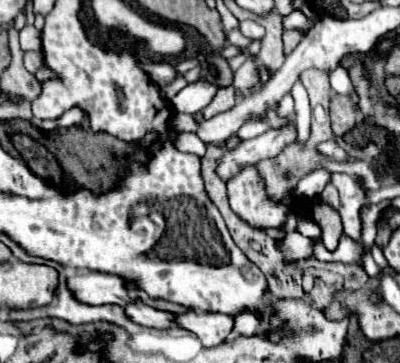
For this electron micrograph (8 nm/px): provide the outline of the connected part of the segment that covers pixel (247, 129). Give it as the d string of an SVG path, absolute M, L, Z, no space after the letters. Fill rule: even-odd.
M252 121L249 122L245 125L243 125L243 127L241 127L241 129L239 129L239 131L237 131L237 135L238 137L241 139L241 143L244 140L250 140L253 139L259 135L262 135L263 133L265 133L266 131L268 131L269 129L273 129L270 124L267 121ZM265 126L269 126L265 129ZM264 131L264 132L262 132Z

